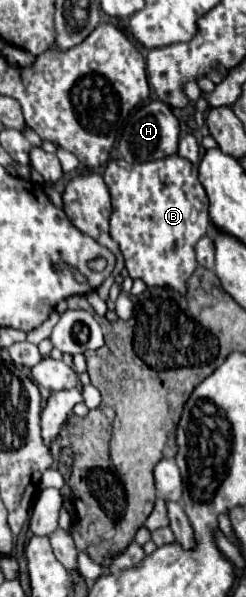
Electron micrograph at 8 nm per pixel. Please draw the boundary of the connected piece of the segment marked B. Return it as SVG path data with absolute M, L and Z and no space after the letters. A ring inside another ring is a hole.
M178 157L146 163L110 161L104 169L104 183L112 197L110 235L120 245L128 275L148 285L186 291L186 279L198 267L194 245L208 231L208 197L198 181L198 169Z

